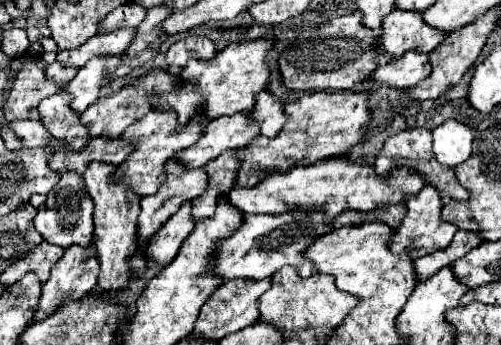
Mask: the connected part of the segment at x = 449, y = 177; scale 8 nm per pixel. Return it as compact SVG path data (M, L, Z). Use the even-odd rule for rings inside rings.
M415 128L415 130L407 130L407 132L399 132L395 136L391 136L385 146L381 148L377 160L375 160L375 174L379 178L387 178L391 168L409 168L417 174L421 174L431 186L437 188L441 198L449 198L449 200L465 200L469 198L469 194L465 194L465 188L459 186L453 170L449 170L447 166L441 166L435 158L433 158L433 150L431 150L431 132L425 128Z

